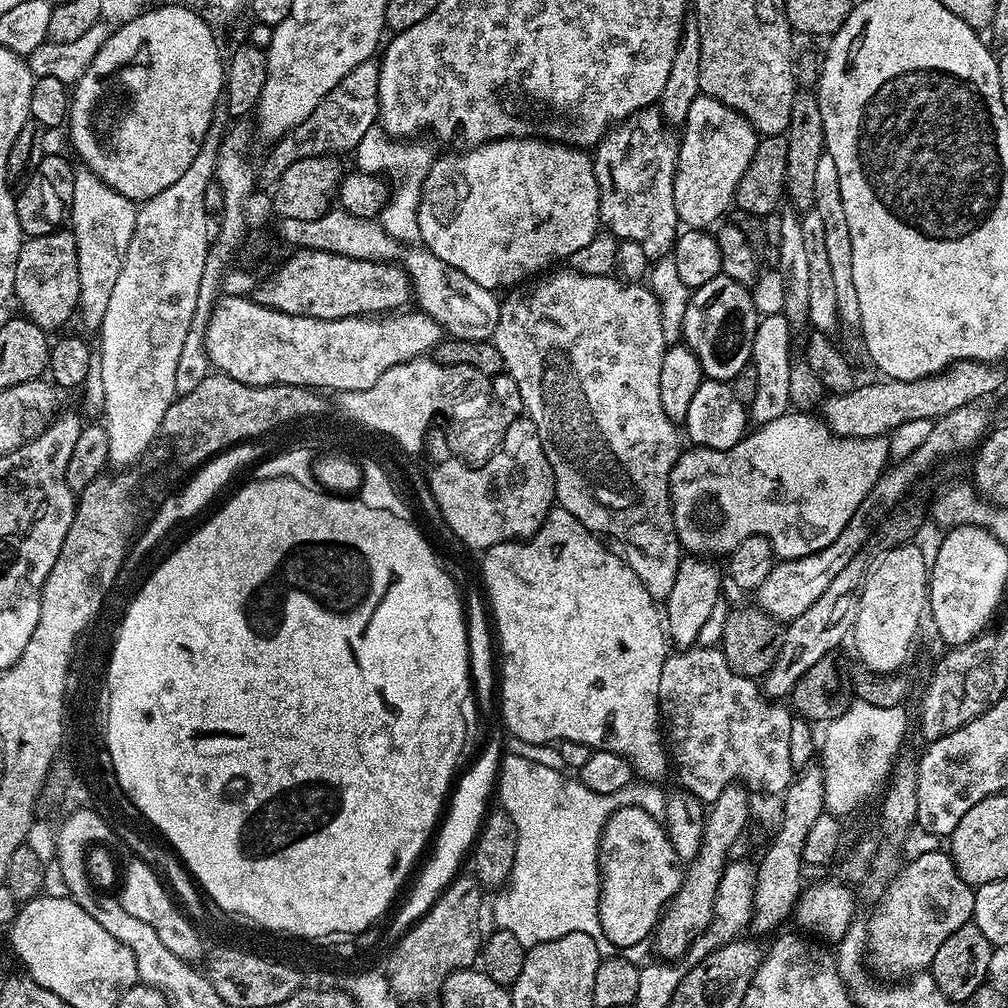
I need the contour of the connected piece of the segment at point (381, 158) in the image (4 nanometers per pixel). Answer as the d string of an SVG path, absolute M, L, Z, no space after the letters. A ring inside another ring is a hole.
M375 124L366 130L362 141L353 151L352 158L355 158L355 167L359 171L372 175L392 172L401 177L396 184L396 192L389 195L387 202L378 213L378 223L400 243L414 244L420 240L417 210L420 206L421 190L424 188L425 179L429 176L433 162L439 159L438 147L440 147L439 143L434 140L430 140L426 145L422 140L401 140L386 136L384 129Z

